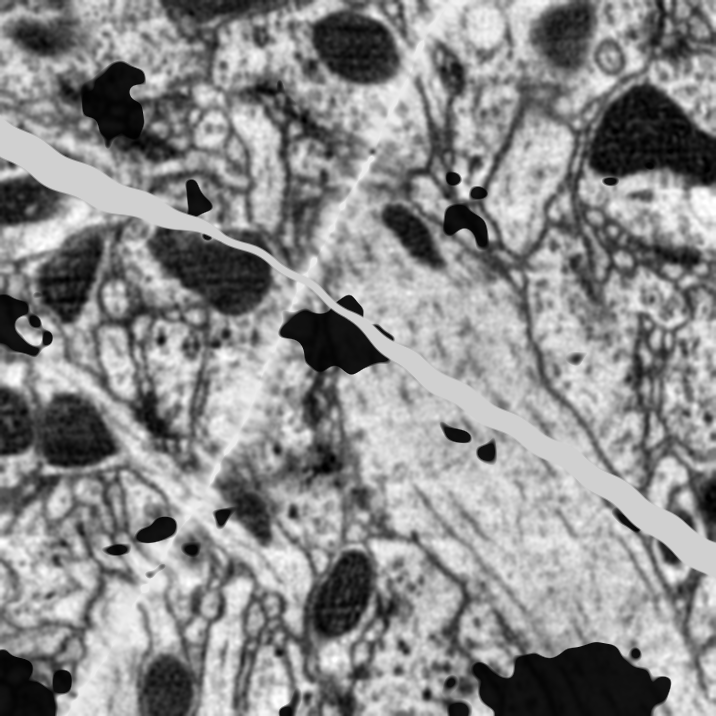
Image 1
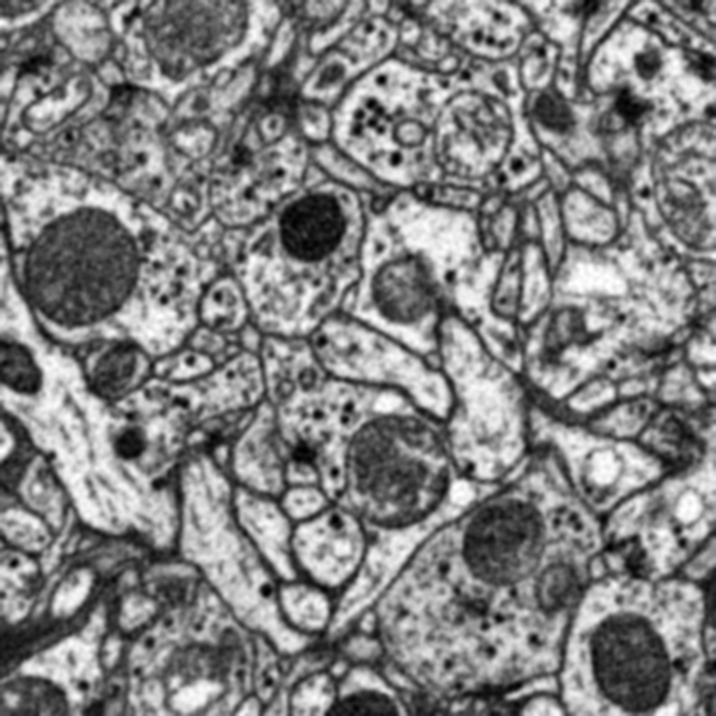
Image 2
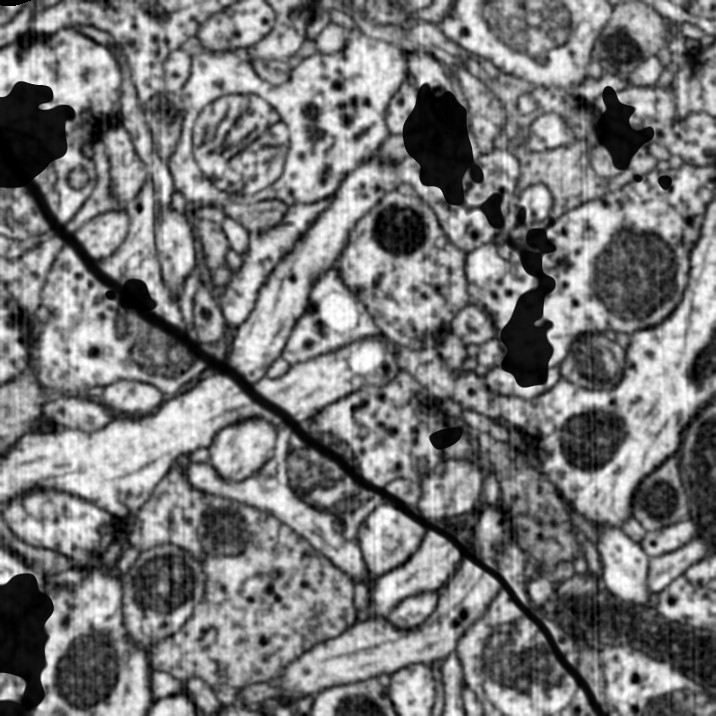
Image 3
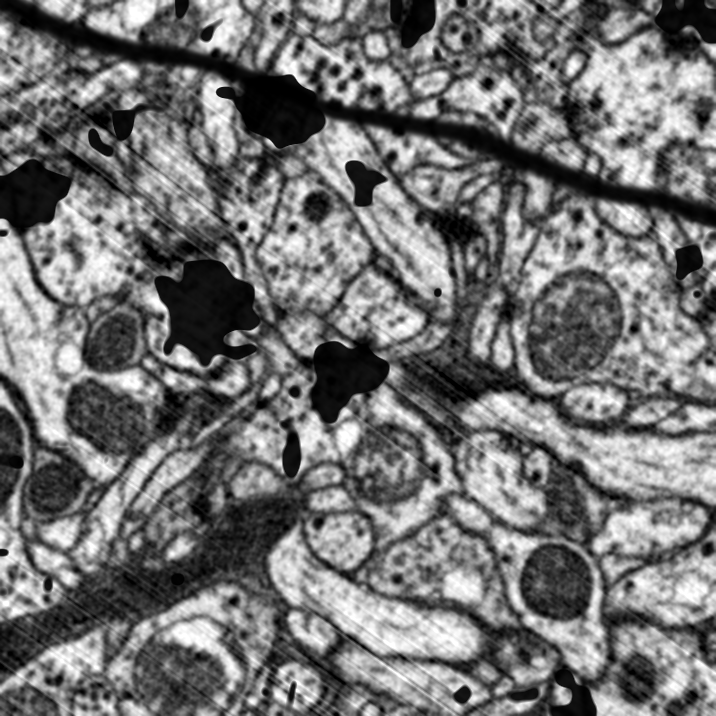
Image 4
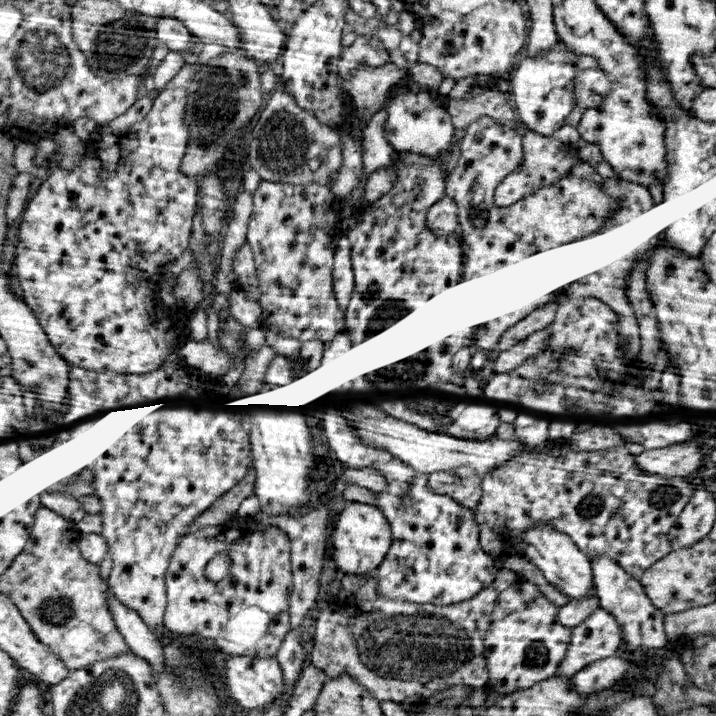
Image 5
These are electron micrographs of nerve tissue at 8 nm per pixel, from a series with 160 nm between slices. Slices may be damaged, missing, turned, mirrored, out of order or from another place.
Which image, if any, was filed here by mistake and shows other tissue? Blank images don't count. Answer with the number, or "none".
1

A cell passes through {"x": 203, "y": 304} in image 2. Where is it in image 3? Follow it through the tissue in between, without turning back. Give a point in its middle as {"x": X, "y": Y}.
{"x": 473, "y": 325}

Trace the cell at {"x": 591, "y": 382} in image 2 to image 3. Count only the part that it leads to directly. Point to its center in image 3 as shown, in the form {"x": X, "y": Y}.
{"x": 134, "y": 397}

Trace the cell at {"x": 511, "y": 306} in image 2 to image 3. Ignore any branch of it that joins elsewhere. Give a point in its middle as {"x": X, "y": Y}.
{"x": 208, "y": 322}

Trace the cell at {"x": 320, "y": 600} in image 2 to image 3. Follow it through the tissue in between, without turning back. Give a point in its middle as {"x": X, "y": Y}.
{"x": 410, "y": 614}

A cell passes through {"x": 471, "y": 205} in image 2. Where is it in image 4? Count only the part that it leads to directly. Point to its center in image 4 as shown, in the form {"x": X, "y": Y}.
{"x": 436, "y": 190}

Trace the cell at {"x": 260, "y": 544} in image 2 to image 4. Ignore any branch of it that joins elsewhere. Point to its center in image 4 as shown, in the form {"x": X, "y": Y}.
{"x": 388, "y": 627}

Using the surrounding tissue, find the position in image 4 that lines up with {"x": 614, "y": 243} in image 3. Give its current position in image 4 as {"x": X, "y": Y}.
{"x": 102, "y": 225}

